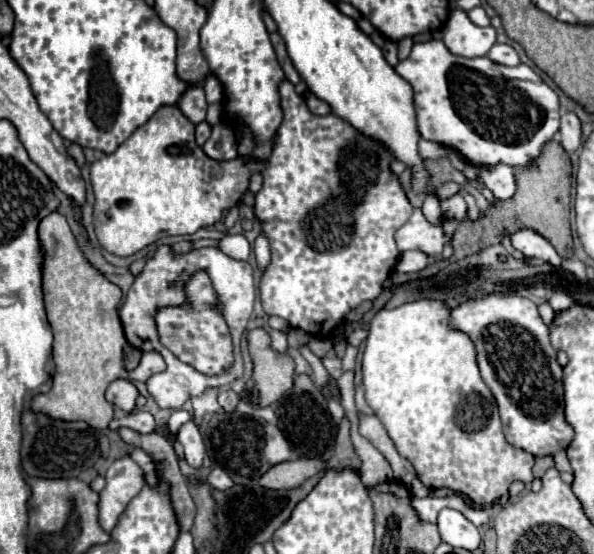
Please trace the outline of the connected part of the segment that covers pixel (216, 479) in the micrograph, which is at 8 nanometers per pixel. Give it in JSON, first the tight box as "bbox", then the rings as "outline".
{"bbox":[209,468,235,490],"outline":[[[215,468],[209,476],[209,484],[215,486],[217,490],[229,490],[231,486],[235,486],[235,482],[221,470],[221,468]]]}

